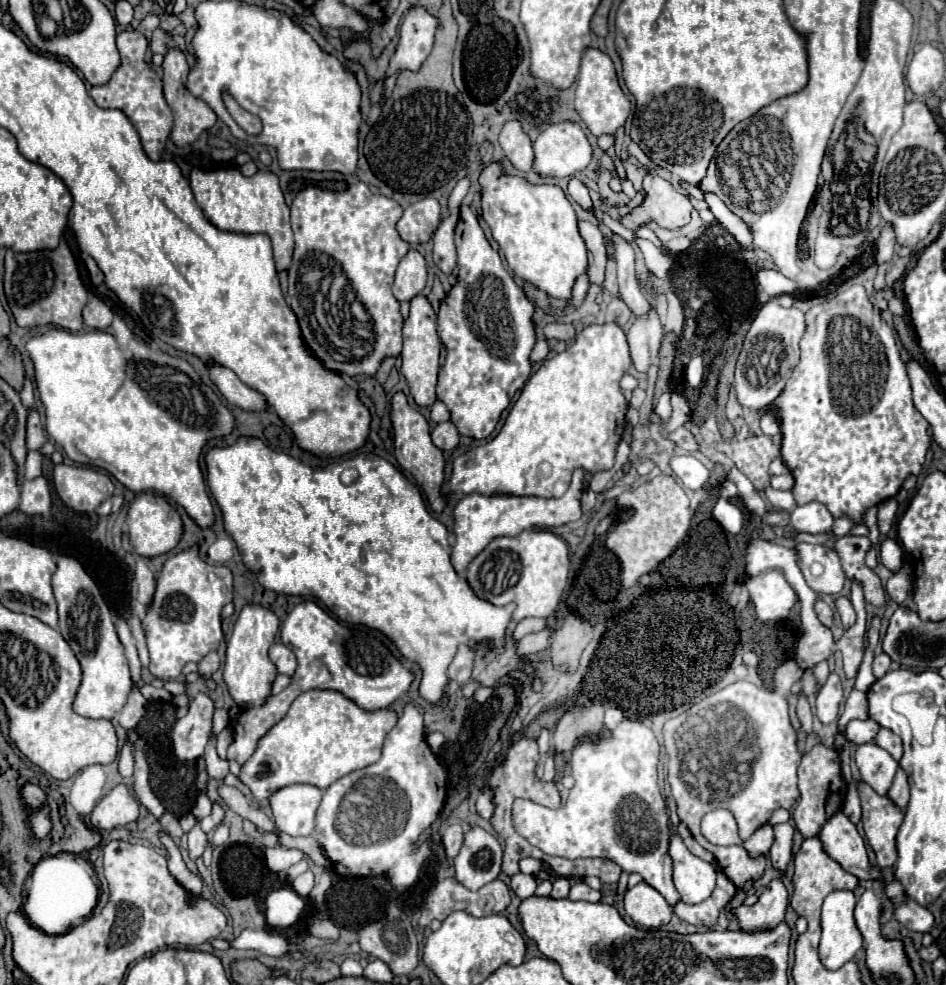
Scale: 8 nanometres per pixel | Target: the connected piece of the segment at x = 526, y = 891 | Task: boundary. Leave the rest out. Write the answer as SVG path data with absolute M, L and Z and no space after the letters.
M518 872L516 876L512 876L512 880L510 880L510 888L514 890L514 894L516 894L518 898L528 898L528 896L532 896L534 890L536 890L536 886L538 886L536 878L530 876L530 874L522 874L522 872Z

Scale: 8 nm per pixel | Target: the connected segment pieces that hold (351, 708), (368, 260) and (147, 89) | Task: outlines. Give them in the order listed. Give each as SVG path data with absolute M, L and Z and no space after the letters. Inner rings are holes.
M308 690L292 702L286 718L270 728L270 732L258 742L256 754L242 766L240 780L252 790L252 796L258 800L260 806L268 804L266 800L274 790L290 784L312 784L318 788L328 788L338 778L378 762L384 736L392 730L396 722L398 714L390 708L368 712L336 690Z
M356 182L352 184L348 190L344 192L332 192L332 190L322 190L322 188L316 188L316 186L310 186L310 188L304 188L296 194L292 206L292 230L294 230L294 238L296 238L296 246L294 246L294 256L292 256L292 266L288 270L288 298L290 298L290 306L292 310L296 312L298 316L298 322L300 322L300 328L302 328L302 336L308 344L308 348L314 352L316 358L322 360L322 364L330 370L336 370L344 376L358 376L358 374L374 374L382 362L384 356L396 356L400 354L402 350L402 314L400 314L400 302L394 298L392 294L392 282L394 282L394 272L396 272L396 266L398 262L402 260L402 256L410 250L410 244L408 242L402 242L398 232L396 232L396 222L400 220L402 216L402 208L398 202L386 198L386 196L380 196L380 194L372 194L370 188L364 184L364 182ZM358 300L366 314L370 316L368 322L358 322L354 320L354 316L350 314L350 304Z
M138 30L122 32L118 36L118 50L122 56L122 64L114 72L110 82L104 86L94 86L90 90L90 96L100 108L122 110L130 118L134 128L138 130L148 158L160 160L160 154L164 150L164 144L166 144L170 128L172 128L172 112L162 94L162 80L156 76L156 72L150 68L150 64L144 62L146 48L148 48L148 40L142 36L142 32L138 32Z

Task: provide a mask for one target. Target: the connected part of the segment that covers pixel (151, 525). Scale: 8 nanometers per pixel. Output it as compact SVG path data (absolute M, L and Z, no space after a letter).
M152 492L140 494L128 508L128 536L130 536L130 544L132 548L142 554L142 556L162 556L168 554L170 550L176 548L176 544L180 542L182 536L182 520L178 516L178 512L162 498L156 496Z

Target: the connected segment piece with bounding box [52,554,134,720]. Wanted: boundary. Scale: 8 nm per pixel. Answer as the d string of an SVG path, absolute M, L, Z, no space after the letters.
M56 554L54 558L56 572L52 574L52 588L58 602L60 632L82 666L82 684L74 700L74 712L86 718L110 720L116 712L124 708L134 686L128 660L124 656L124 646L116 634L112 612L84 566L68 554Z

